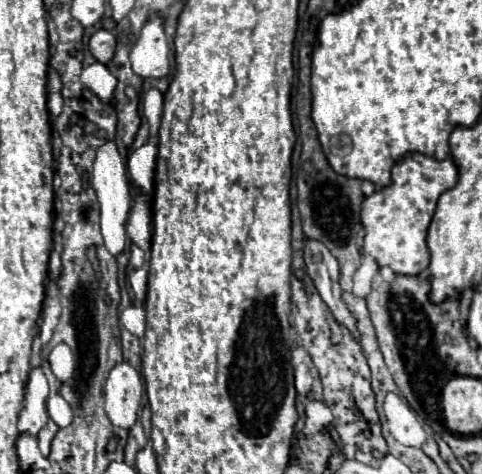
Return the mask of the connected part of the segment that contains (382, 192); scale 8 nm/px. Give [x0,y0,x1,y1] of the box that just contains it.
[362,153,458,275]

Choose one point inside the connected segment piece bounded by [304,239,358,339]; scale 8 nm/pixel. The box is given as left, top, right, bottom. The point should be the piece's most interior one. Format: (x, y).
(322, 267)

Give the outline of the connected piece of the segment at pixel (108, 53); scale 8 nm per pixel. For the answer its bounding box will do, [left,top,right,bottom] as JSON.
[90,29,116,63]

